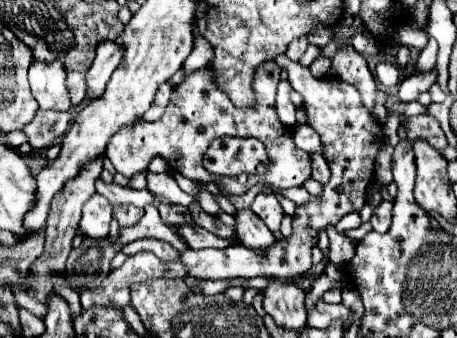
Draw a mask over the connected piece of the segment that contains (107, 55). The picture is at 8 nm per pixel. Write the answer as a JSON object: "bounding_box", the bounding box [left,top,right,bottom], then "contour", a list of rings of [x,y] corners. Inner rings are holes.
{"bounding_box":[87,42,121,100],"contour":[[[103,42],[97,48],[97,56],[93,66],[87,72],[87,100],[97,100],[113,74],[113,70],[121,62],[121,48],[115,42]]]}

